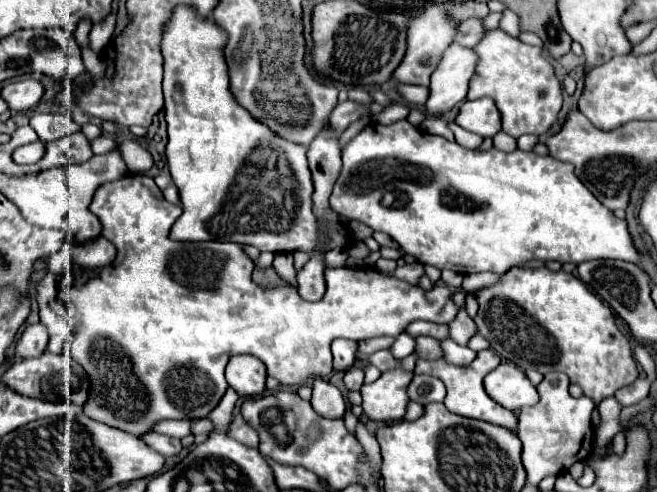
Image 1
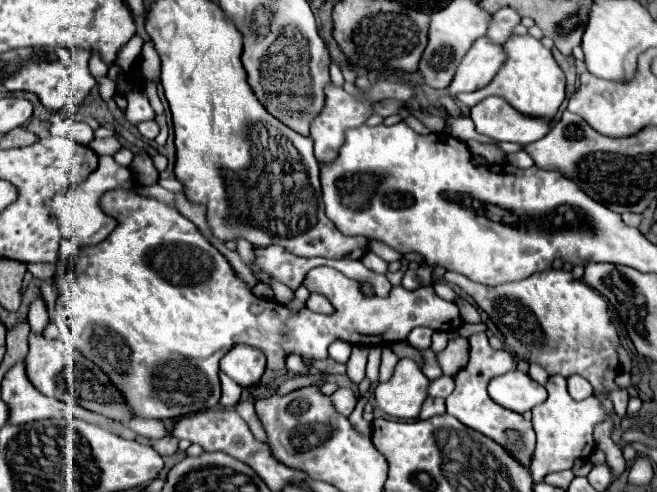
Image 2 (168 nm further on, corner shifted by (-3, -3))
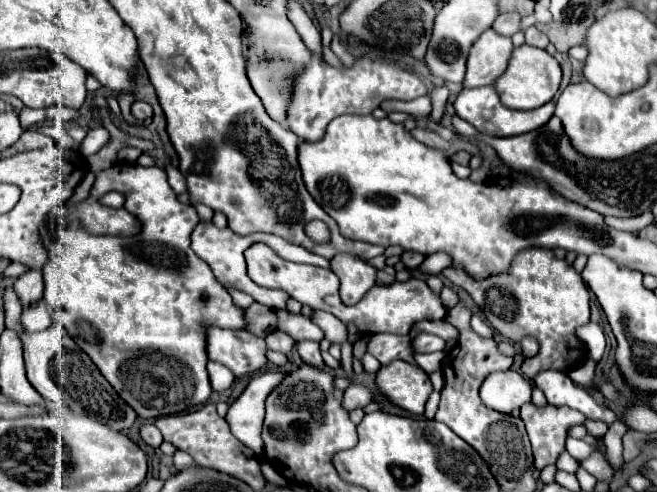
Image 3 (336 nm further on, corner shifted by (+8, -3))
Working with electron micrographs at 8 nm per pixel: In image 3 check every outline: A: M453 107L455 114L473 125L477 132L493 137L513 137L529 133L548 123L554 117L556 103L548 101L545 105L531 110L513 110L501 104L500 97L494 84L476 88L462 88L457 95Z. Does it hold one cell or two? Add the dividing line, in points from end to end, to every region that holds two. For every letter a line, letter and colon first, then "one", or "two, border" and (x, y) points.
A: one

